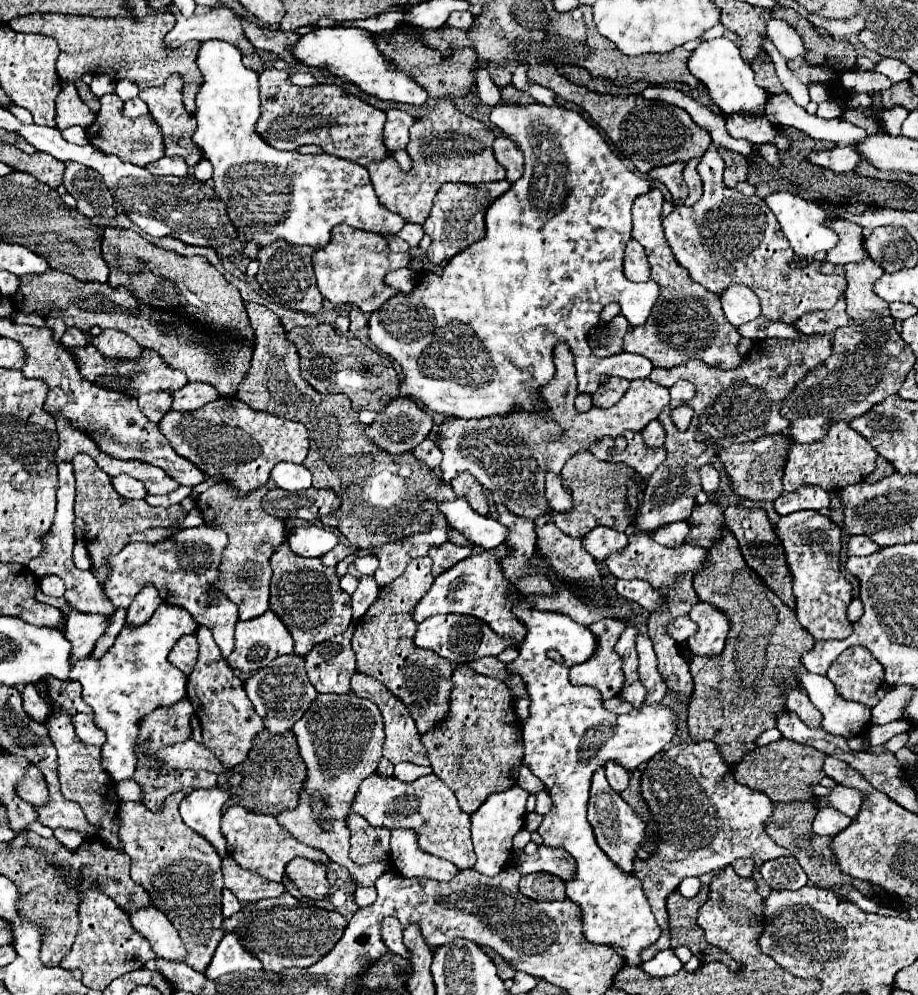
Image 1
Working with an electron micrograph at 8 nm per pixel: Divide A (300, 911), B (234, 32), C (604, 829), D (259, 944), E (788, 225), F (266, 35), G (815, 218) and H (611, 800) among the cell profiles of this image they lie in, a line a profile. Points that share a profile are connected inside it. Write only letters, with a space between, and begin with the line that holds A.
A D
B
C H
E G
F

